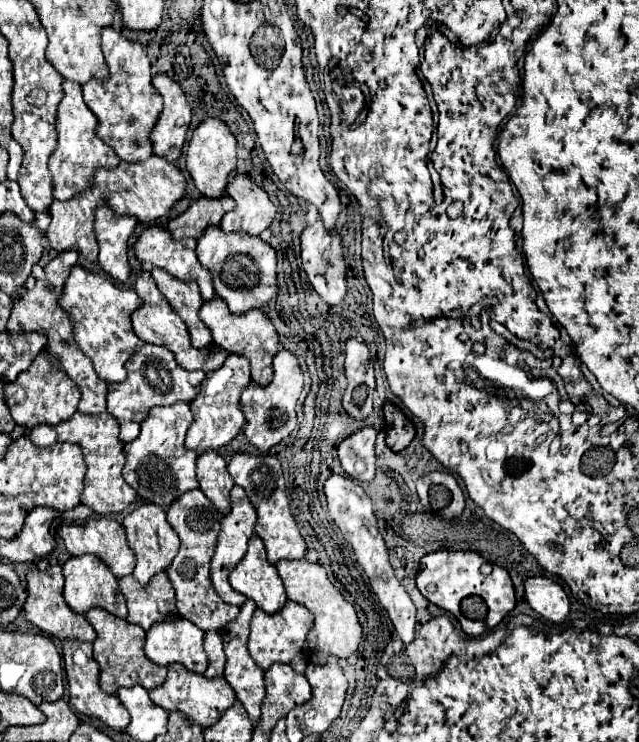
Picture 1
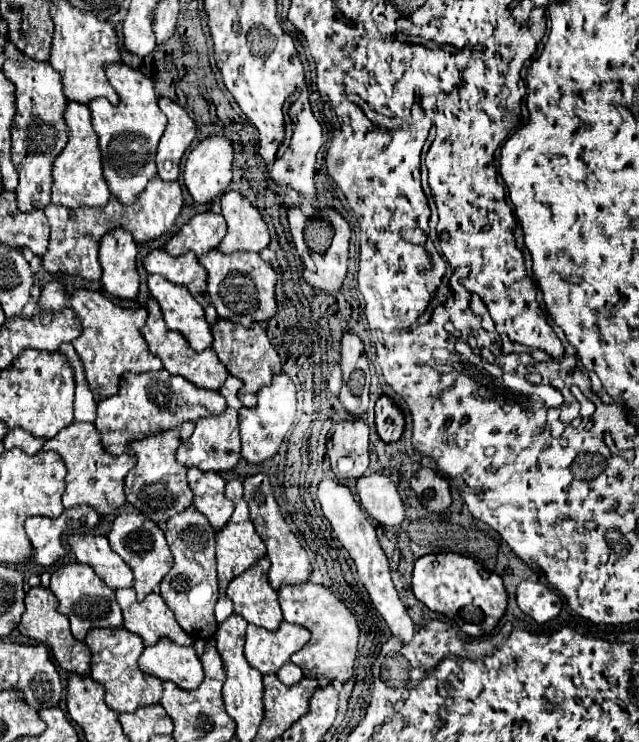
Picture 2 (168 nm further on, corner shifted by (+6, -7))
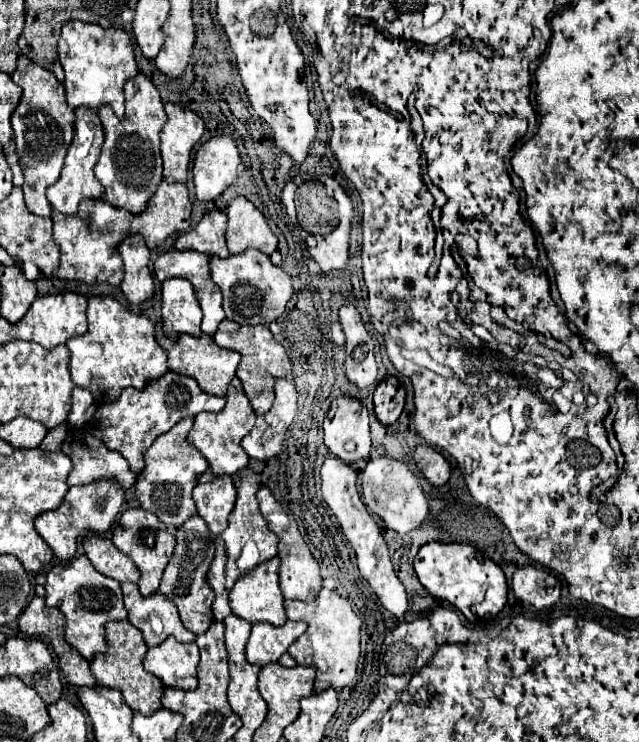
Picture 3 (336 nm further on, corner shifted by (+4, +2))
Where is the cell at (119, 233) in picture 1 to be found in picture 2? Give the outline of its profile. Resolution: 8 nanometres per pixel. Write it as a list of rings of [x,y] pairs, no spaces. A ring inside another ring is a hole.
[[[113,230],[99,248],[99,262],[103,268],[103,286],[109,294],[121,300],[133,300],[139,294],[137,272],[137,244],[127,230]]]

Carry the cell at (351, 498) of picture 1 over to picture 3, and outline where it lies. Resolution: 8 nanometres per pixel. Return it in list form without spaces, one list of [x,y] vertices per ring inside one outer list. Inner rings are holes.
[[[327,457],[323,467],[321,467],[321,493],[325,503],[331,507],[333,515],[337,517],[347,541],[351,543],[351,547],[355,549],[357,555],[357,565],[361,575],[369,581],[371,589],[375,591],[375,595],[379,597],[381,605],[395,617],[403,617],[407,613],[407,593],[405,587],[401,585],[399,577],[393,571],[391,559],[389,559],[389,551],[387,551],[387,543],[381,535],[379,525],[375,523],[375,519],[369,515],[367,507],[363,505],[359,491],[357,491],[357,473],[351,465],[339,461],[337,457]]]

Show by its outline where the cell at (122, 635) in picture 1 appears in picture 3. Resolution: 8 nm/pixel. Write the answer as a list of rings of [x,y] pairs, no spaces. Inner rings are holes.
[[[127,619],[109,621],[105,625],[105,641],[107,641],[107,651],[97,653],[91,661],[91,671],[97,679],[97,685],[119,689],[123,695],[123,701],[137,713],[153,715],[155,711],[159,711],[163,683],[155,675],[143,669],[143,657],[145,657],[147,645],[143,641],[141,631],[137,631],[137,627],[133,627]]]

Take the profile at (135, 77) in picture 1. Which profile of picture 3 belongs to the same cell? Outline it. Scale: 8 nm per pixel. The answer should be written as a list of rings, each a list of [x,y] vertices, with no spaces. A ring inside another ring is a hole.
[[[143,73],[125,83],[125,93],[127,93],[125,119],[119,119],[107,105],[103,109],[99,107],[97,111],[105,129],[105,143],[101,149],[101,157],[95,165],[95,175],[105,187],[103,201],[133,213],[141,213],[141,209],[145,209],[149,197],[155,193],[161,181],[163,165],[159,155],[159,131],[165,125],[167,115],[157,87]]]

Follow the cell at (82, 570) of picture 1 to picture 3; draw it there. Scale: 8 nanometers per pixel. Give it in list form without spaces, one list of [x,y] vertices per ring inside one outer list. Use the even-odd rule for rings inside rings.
[[[85,555],[73,557],[53,565],[47,573],[47,605],[55,605],[67,617],[65,639],[71,643],[85,659],[93,659],[95,653],[107,649],[105,645],[105,623],[113,619],[125,619],[127,611],[123,607],[123,595],[117,581],[101,575]]]

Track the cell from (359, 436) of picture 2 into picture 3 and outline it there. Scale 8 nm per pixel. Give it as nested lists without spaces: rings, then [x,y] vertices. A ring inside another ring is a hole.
[[[337,397],[323,421],[327,449],[345,463],[357,463],[369,457],[369,413],[353,397]]]

